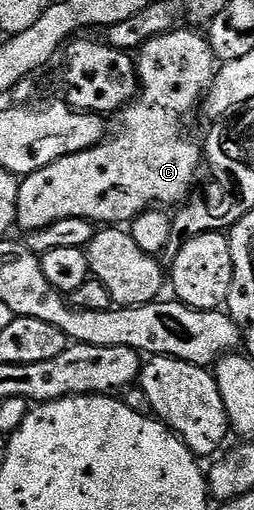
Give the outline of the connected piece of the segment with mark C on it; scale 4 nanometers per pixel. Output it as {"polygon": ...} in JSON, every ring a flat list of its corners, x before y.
{"polygon":[[175,29,157,35,137,48,136,70,140,90,133,103,126,104,117,112,118,124,115,127,113,124,112,133,107,134,91,151,60,157,52,161,52,165,21,180,16,206,18,231,29,233,48,229,48,225,56,225,56,221,64,221,68,217,88,219,95,225,126,225,138,215,159,205,170,209,185,204,191,198,190,190,198,175,198,163,200,167,203,162,204,151,182,132,182,126,193,111,199,110,206,92,210,90,216,74,216,60,205,34,197,35,194,31,182,30]]}

